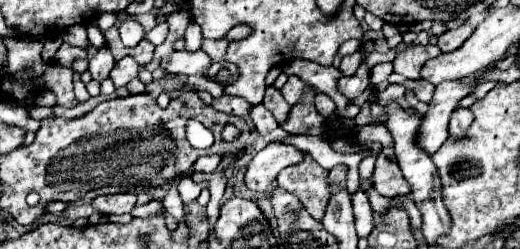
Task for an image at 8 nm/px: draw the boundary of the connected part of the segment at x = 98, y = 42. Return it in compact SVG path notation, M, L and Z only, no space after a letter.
M89 24L89 26L87 26L87 34L89 34L89 42L91 42L91 46L95 46L95 48L103 48L105 38L103 38L101 30L99 30L95 24Z

